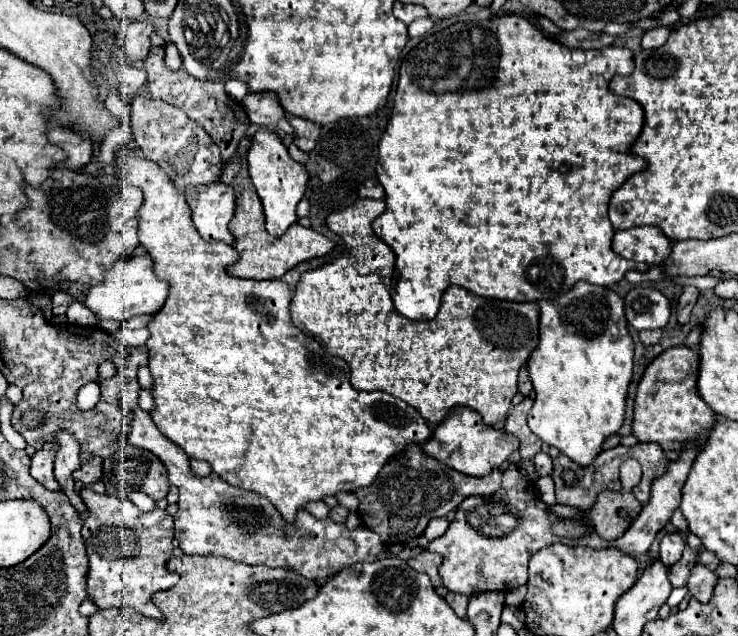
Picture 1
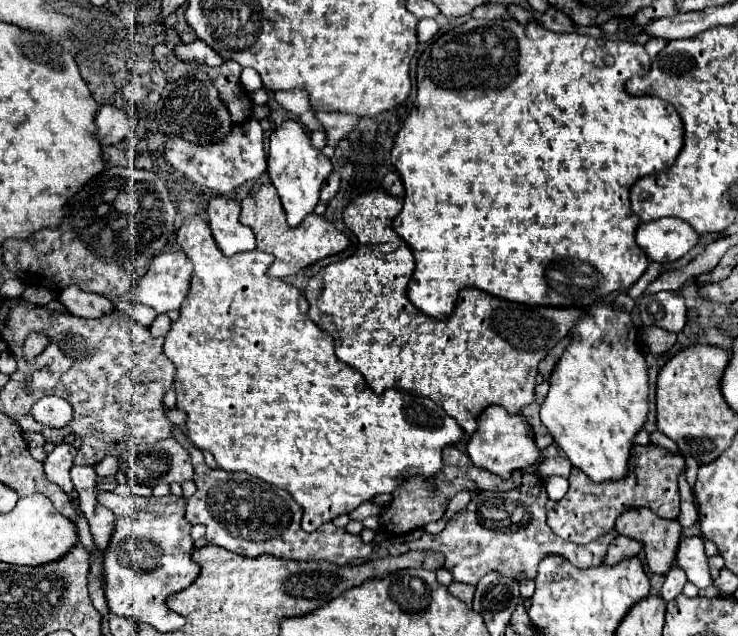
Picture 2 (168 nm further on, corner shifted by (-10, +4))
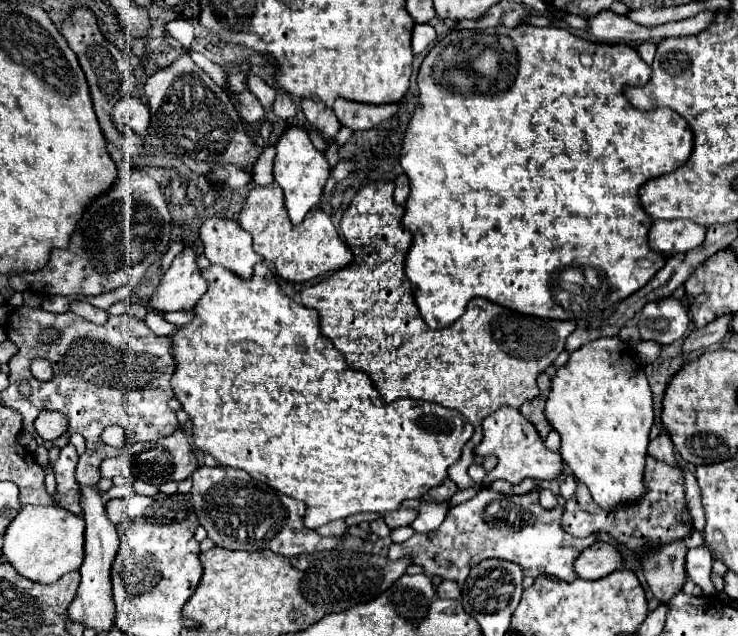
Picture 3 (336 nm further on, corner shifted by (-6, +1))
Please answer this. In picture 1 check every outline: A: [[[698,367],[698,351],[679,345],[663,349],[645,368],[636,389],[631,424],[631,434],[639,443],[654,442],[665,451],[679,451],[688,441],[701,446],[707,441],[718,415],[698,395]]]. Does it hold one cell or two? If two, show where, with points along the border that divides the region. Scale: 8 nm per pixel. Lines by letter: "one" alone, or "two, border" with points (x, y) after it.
A: one

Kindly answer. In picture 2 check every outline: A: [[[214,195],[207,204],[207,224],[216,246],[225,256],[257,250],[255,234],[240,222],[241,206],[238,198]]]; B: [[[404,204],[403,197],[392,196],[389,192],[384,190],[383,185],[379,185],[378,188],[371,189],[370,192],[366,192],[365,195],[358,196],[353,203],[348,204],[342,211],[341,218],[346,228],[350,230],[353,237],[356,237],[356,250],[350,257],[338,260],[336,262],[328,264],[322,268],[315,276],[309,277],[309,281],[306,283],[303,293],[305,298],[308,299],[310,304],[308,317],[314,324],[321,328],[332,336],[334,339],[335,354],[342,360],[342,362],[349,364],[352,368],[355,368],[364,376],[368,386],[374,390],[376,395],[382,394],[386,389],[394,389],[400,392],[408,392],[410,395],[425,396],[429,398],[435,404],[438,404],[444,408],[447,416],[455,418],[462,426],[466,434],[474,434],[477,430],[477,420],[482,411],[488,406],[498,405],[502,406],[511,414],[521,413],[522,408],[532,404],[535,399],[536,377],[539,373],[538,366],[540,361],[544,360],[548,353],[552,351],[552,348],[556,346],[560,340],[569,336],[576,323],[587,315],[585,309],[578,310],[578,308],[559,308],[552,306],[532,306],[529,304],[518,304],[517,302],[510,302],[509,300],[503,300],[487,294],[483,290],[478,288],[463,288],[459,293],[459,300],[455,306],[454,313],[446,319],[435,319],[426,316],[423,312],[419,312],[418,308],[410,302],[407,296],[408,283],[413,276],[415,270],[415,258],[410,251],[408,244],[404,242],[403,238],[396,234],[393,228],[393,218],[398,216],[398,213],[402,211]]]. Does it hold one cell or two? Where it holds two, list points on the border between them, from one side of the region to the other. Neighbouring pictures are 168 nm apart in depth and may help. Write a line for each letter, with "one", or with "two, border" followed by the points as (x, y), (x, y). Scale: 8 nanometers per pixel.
A: one
B: one

